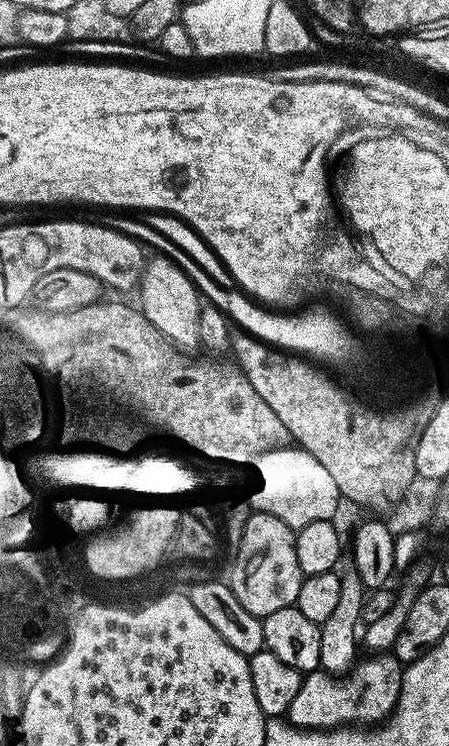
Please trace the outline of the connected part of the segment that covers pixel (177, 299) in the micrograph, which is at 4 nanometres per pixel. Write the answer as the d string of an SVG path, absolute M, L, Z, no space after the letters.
M159 254L153 255L144 265L144 276L140 279L138 307L159 332L181 350L200 348L200 306L202 297L190 277L173 260Z

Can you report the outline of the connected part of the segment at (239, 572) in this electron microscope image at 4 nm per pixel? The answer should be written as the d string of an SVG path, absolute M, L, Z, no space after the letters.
M253 511L249 521L246 522L245 530L242 531L240 544L234 548L234 554L236 554L236 561L232 564L230 587L234 598L238 598L238 602L242 602L246 610L250 610L250 614L263 618L274 614L274 610L282 610L295 605L302 579L298 566L296 532L286 522L282 522L282 518L274 518L274 514L269 512Z

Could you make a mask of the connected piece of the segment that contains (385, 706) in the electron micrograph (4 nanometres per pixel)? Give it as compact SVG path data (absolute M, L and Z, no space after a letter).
M368 654L365 657L339 678L323 670L307 673L298 686L298 694L294 694L294 702L290 702L286 713L287 723L294 728L327 730L372 726L391 716L396 711L402 690L404 668L400 659L391 654Z

